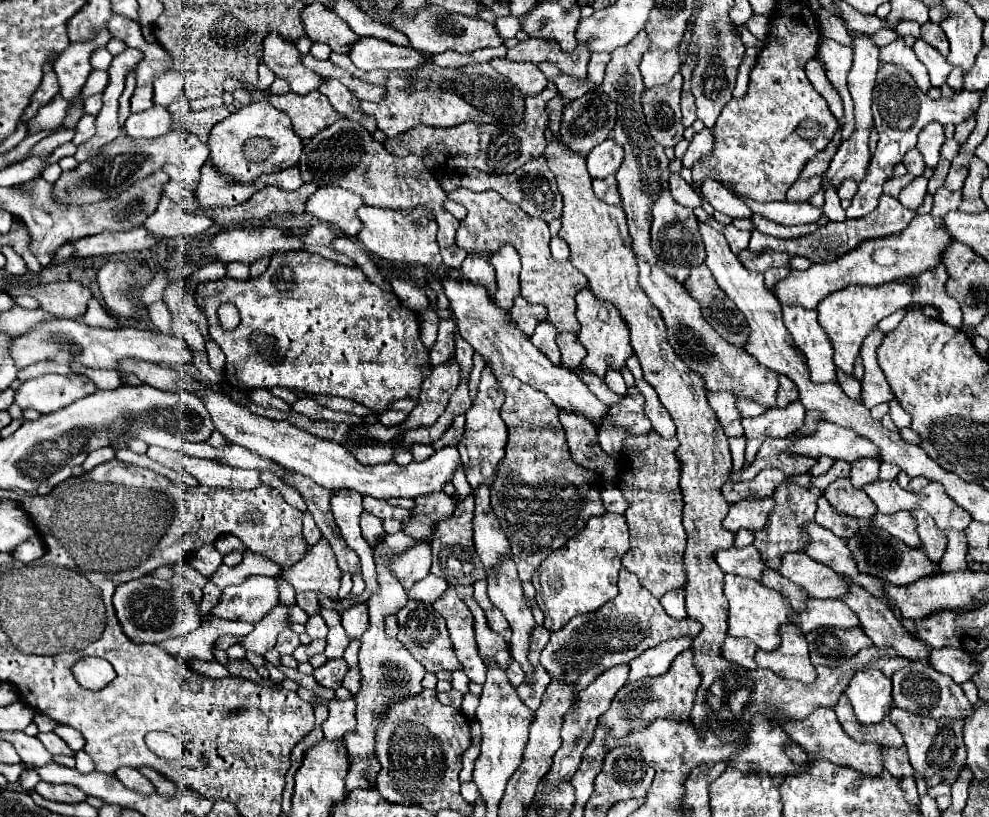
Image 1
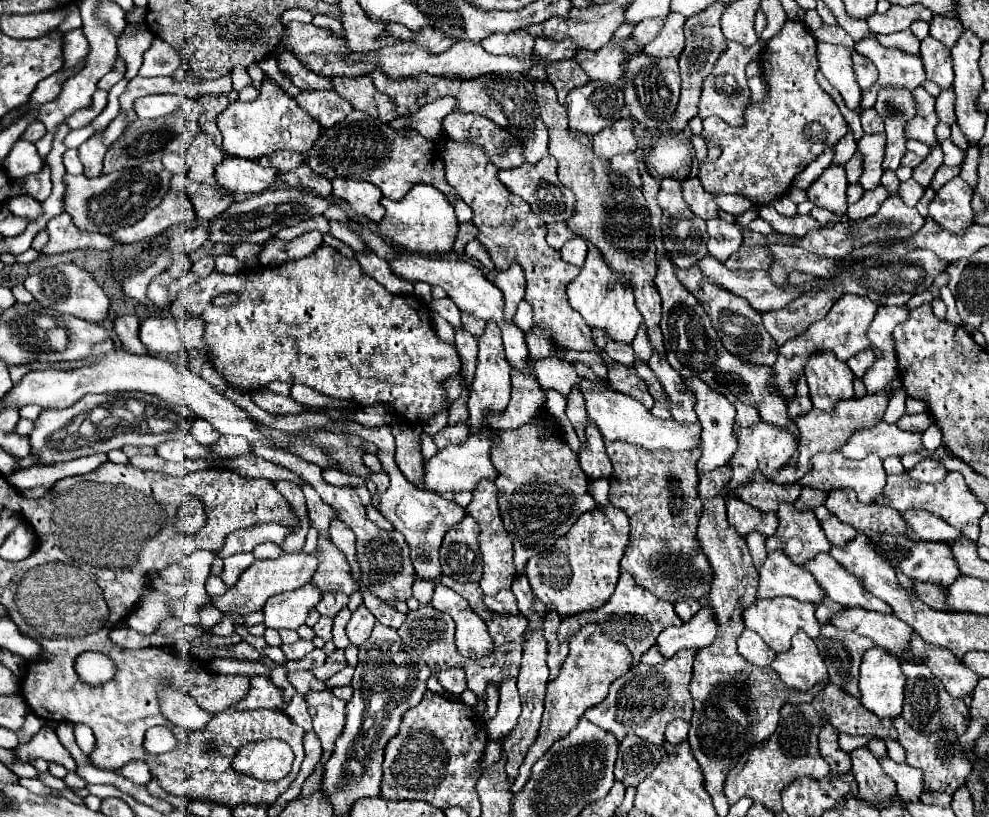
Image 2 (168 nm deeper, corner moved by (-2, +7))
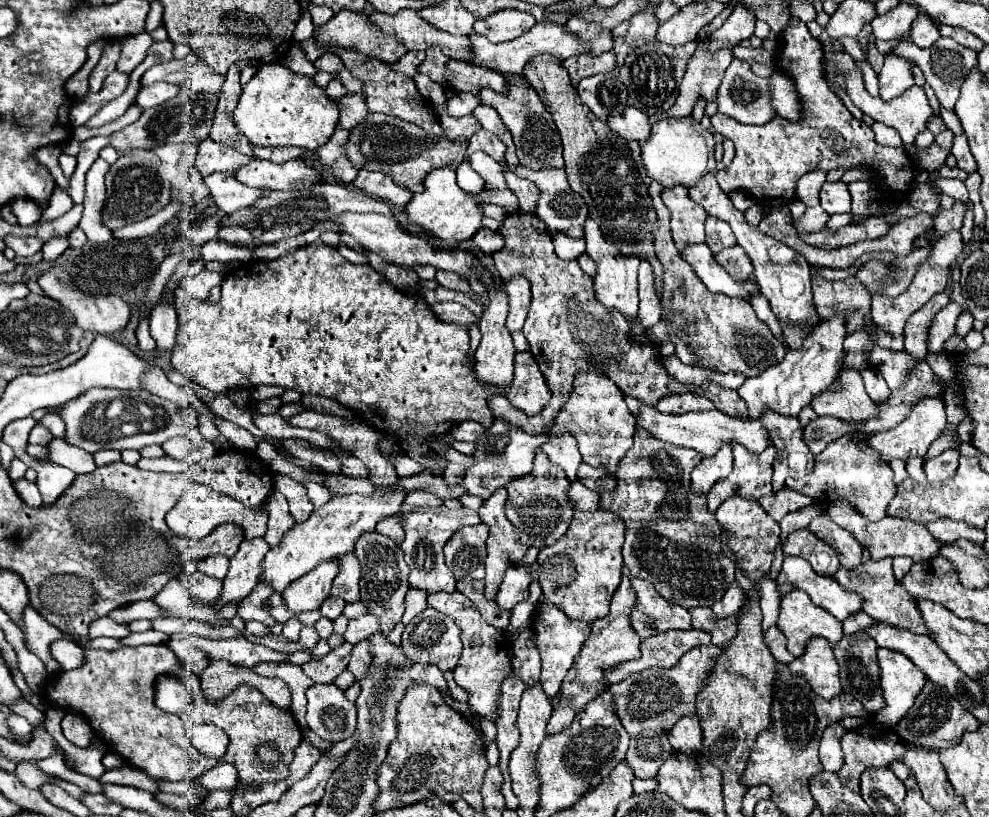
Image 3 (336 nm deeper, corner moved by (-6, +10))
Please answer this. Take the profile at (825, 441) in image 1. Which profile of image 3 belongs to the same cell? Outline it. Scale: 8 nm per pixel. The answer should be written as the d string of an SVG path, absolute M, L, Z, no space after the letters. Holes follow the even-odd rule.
M923 399L919 403L915 403L911 407L911 415L907 419L903 419L897 427L889 429L889 431L881 431L875 433L867 439L867 443L877 449L885 461L891 459L907 459L907 457L925 457L929 445L941 435L941 431L945 429L945 405L941 399Z

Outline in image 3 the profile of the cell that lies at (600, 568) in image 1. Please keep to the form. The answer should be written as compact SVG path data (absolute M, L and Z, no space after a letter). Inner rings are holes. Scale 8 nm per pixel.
M575 511L567 533L551 547L539 551L537 575L547 603L565 611L571 619L595 621L609 613L609 601L621 583L621 545L625 523L613 511Z

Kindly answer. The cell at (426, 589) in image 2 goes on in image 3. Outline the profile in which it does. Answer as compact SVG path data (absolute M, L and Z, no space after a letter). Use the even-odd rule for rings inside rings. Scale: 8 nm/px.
M411 587L407 593L407 599L405 599L405 615L402 616L402 623L409 623L415 615L423 613L425 607L427 607L427 593Z

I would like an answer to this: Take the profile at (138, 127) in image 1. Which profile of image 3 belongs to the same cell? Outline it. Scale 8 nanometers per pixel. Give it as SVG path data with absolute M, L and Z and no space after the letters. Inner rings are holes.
M153 83L153 87L145 87L145 91L139 91L137 103L143 109L151 109L151 107L157 107L157 105L173 99L177 93L179 93L177 85L171 85L171 83Z

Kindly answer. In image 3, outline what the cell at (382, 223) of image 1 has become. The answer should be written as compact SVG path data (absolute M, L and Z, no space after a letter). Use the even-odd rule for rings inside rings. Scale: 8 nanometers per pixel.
M435 169L431 171L423 181L423 191L415 193L411 201L405 207L407 217L411 223L421 227L429 239L437 243L447 243L449 247L459 245L467 239L471 239L481 229L481 211L477 209L477 203L457 185L455 171L453 169Z

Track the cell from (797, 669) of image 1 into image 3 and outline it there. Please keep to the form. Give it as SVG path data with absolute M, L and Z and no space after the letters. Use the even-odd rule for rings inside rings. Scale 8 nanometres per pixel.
M821 637L809 639L805 653L789 663L789 669L803 677L815 695L823 699L833 699L841 693L839 665L835 661L831 643Z

